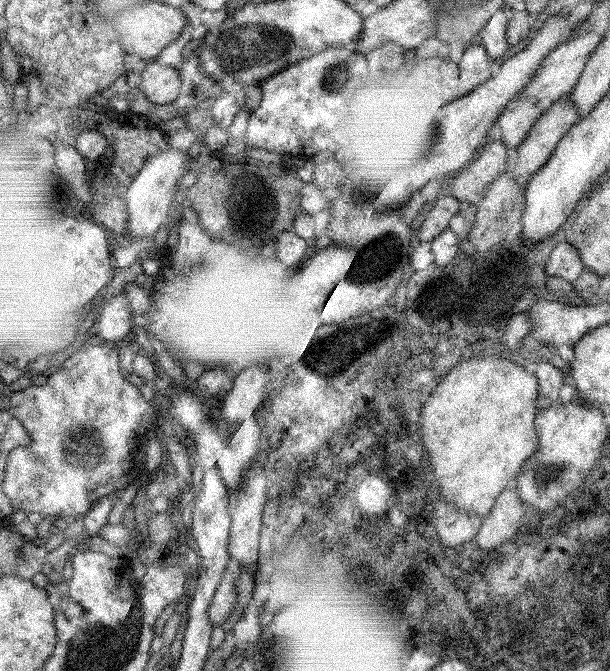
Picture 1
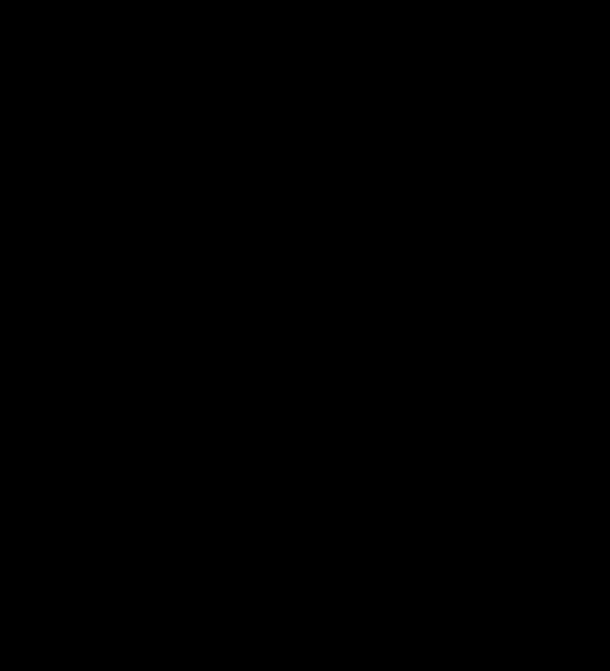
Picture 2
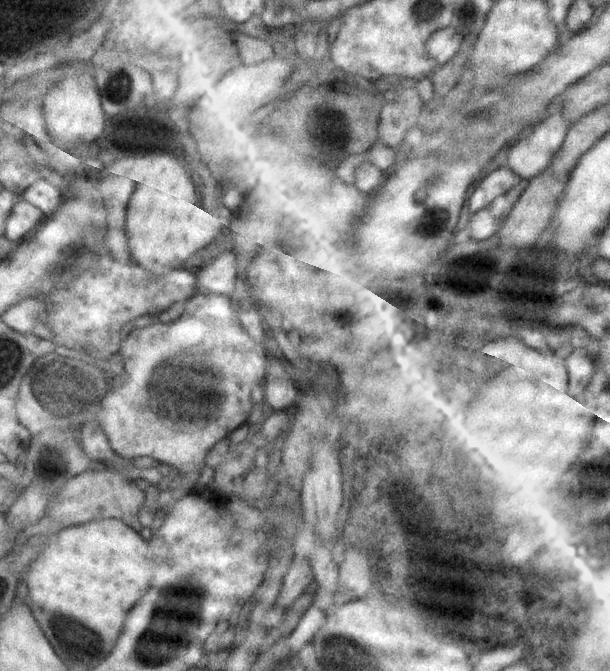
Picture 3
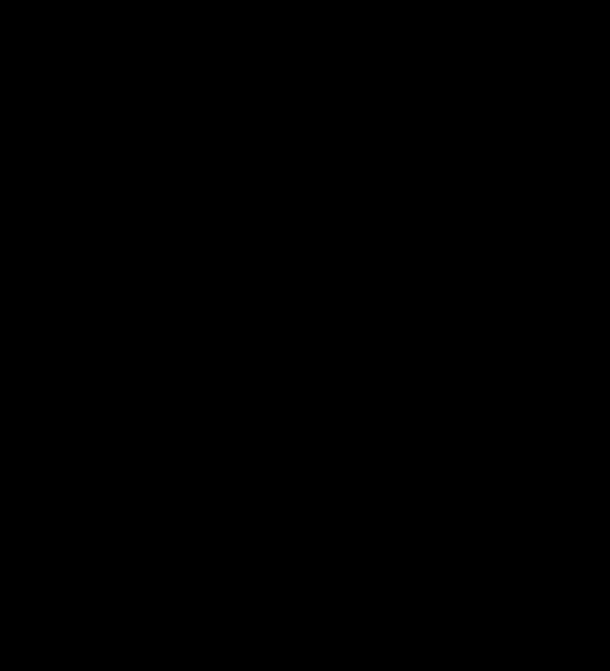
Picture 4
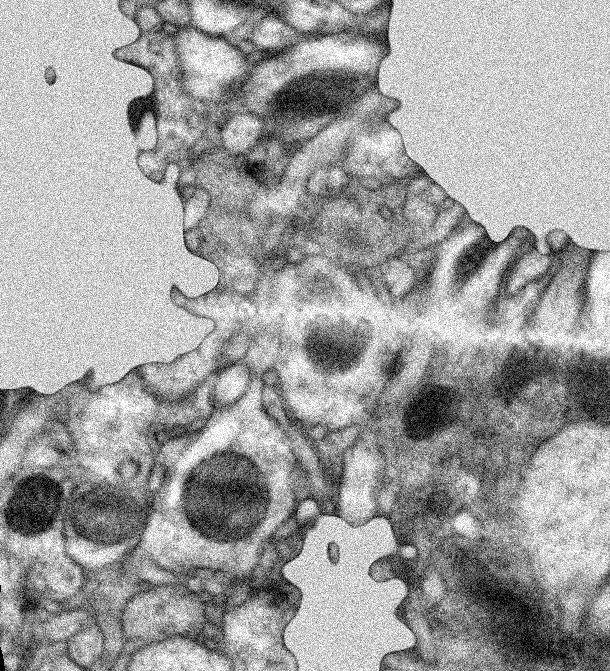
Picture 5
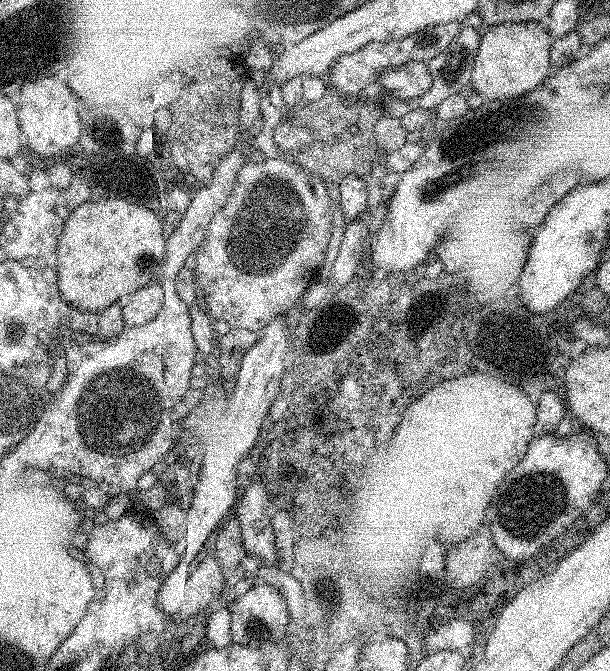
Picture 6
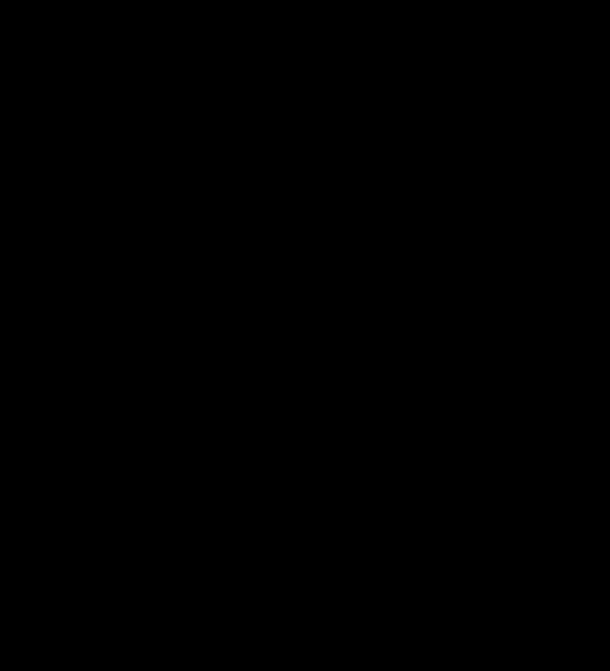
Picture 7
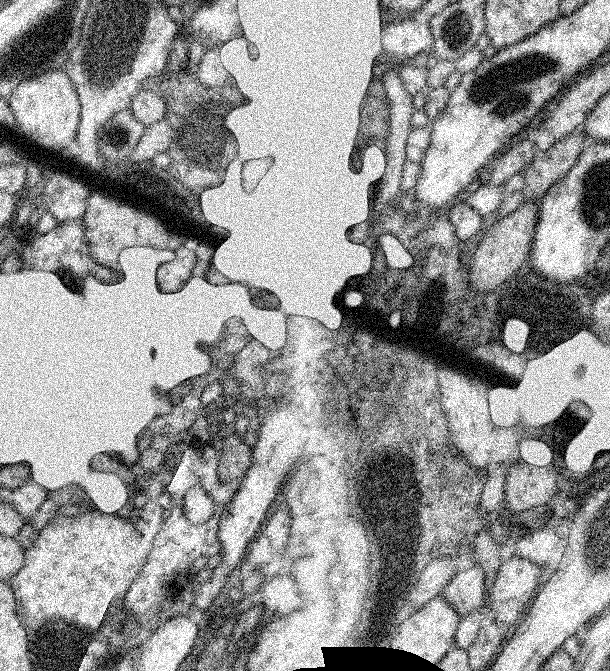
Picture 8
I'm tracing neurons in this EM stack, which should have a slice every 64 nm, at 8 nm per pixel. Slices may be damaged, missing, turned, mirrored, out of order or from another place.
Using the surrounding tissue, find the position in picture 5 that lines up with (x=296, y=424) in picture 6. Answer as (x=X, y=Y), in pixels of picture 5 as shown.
(x=408, y=513)

